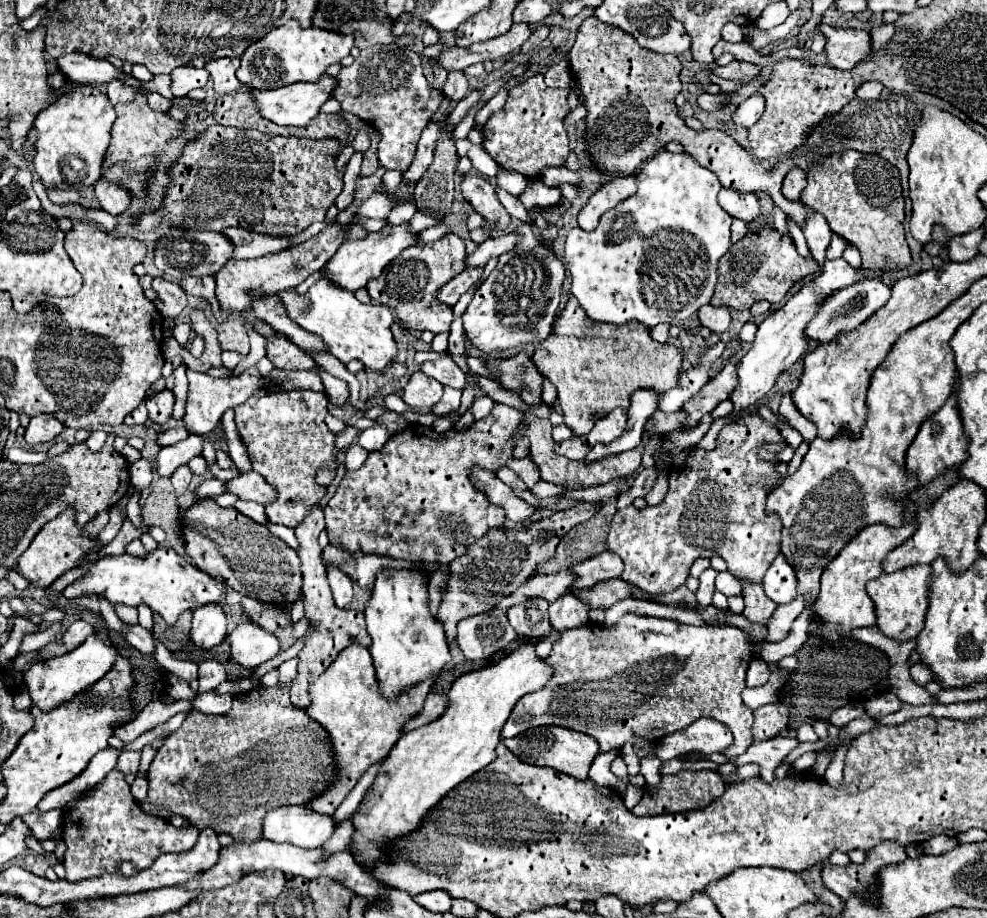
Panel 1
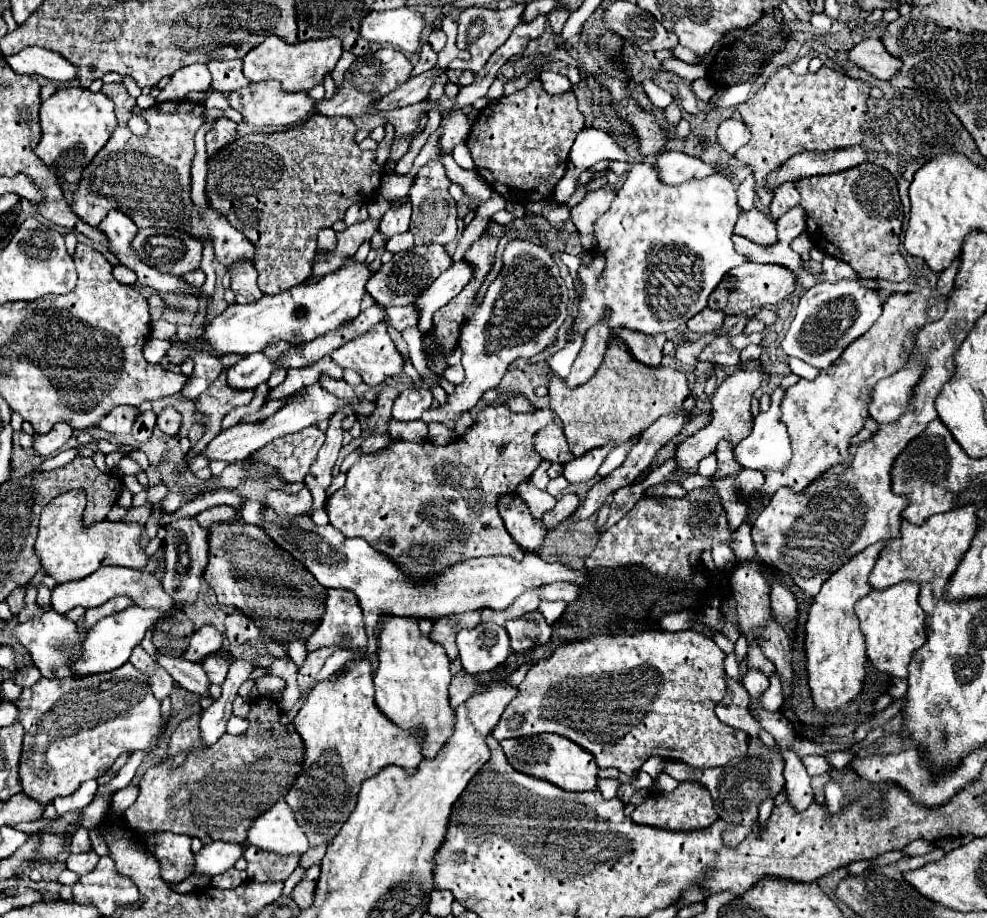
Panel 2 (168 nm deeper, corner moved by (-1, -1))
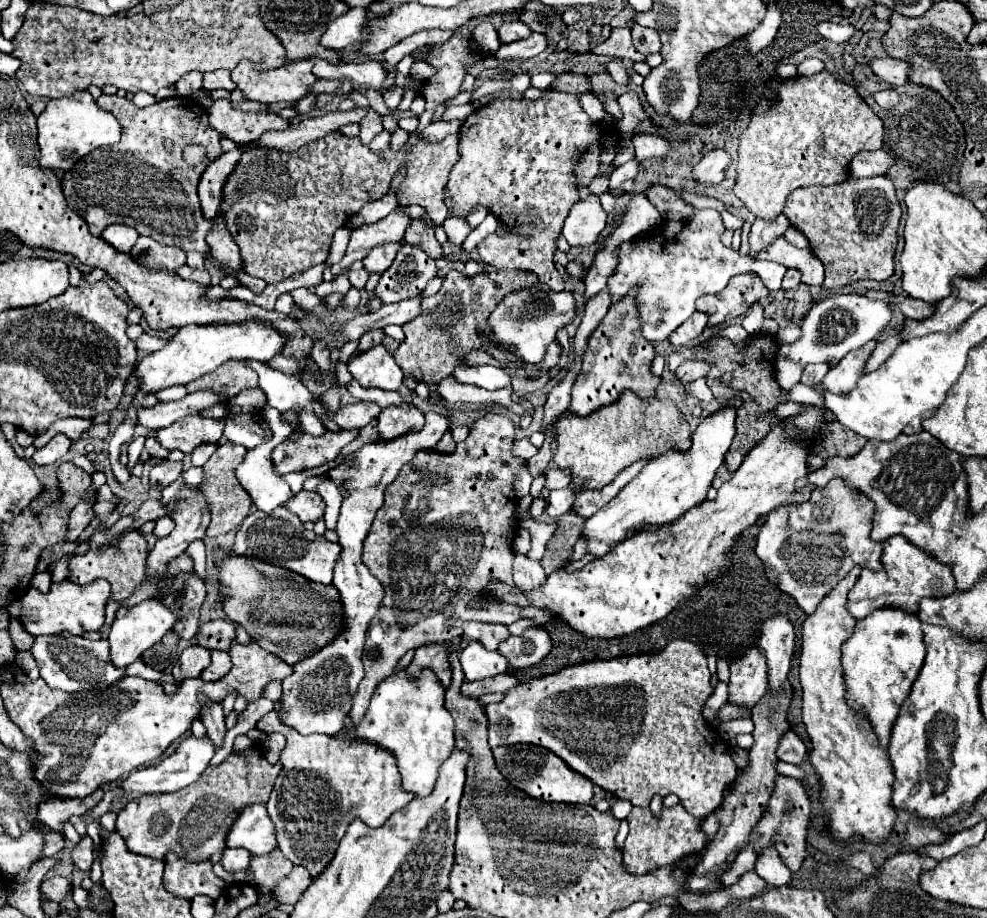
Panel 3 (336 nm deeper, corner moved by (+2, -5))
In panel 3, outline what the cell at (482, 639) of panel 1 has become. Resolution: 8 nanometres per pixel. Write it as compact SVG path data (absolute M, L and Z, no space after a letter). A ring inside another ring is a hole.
M468 643L468 647L460 653L460 665L466 681L482 681L508 669L508 661L498 651L484 649L482 643Z

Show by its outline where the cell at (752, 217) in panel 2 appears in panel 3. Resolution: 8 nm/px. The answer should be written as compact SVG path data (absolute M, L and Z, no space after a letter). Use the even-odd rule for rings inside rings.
M778 237L774 241L774 245L770 245L768 249L764 249L758 259L766 259L766 261L774 261L780 263L788 269L798 269L802 275L802 283L806 285L822 285L824 281L824 271L822 271L822 263L812 255L810 249L798 249L794 245L790 245L784 237Z

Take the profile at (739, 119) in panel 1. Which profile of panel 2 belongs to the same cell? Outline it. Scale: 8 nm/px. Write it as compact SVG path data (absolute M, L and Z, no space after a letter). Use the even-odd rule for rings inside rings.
M731 117L731 119L727 119L727 121L723 121L719 125L719 129L717 129L717 141L719 141L719 145L727 153L735 155L735 151L739 147L743 147L747 143L747 139L751 139L749 133L751 131L747 131L747 123L741 123L739 119Z

